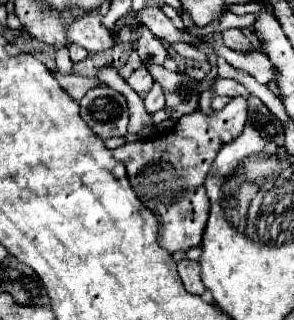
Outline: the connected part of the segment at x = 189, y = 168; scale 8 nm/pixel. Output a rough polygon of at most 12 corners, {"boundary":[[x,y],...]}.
{"boundary":[[246,98],[114,150],[170,254],[202,242],[206,174]]}

